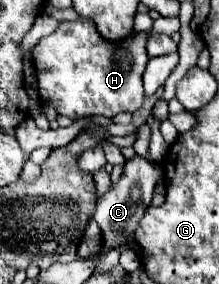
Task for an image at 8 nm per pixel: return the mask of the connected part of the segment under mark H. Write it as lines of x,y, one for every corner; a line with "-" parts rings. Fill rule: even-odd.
77,18
77,20
63,20
59,22
57,30
45,38
39,40
39,44
33,48
33,68
37,74
37,88
39,88
39,98
43,104
49,104
57,110
57,114
75,120
89,118
89,116
107,116
113,118
119,112
135,112
143,104
143,84
141,76
143,70
149,62
145,42
149,34
167,34
171,36
173,32
179,30
179,18
157,18
147,32
133,32
129,38
111,42
105,40
97,30
93,20
89,18

